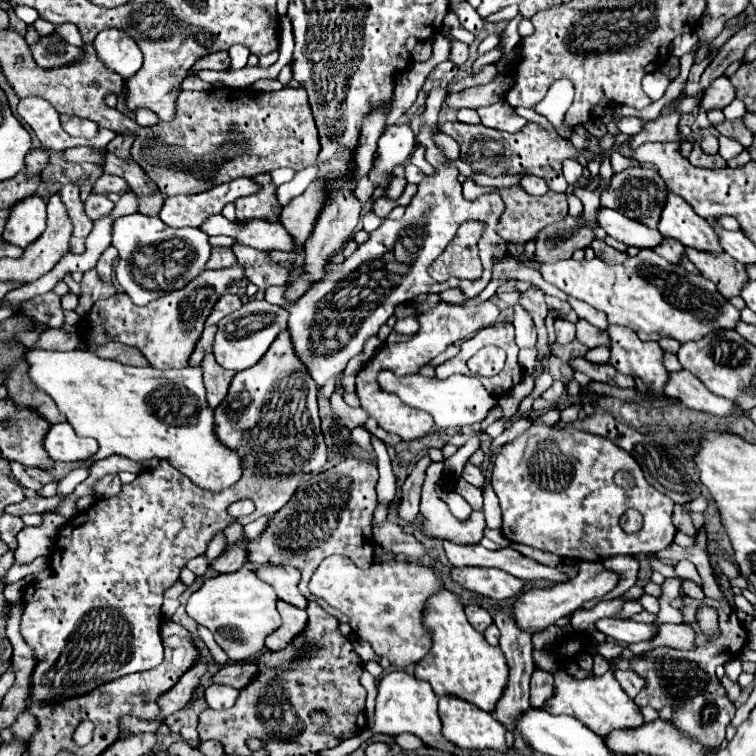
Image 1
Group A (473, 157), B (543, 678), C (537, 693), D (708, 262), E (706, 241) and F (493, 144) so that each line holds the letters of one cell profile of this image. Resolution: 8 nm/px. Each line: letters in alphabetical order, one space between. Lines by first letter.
A F
B C
D
E

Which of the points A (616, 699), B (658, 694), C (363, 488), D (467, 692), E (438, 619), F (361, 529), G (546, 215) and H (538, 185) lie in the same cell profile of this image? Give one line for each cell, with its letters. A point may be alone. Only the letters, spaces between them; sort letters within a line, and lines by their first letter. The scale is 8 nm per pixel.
A
B
C F
D E
G
H

